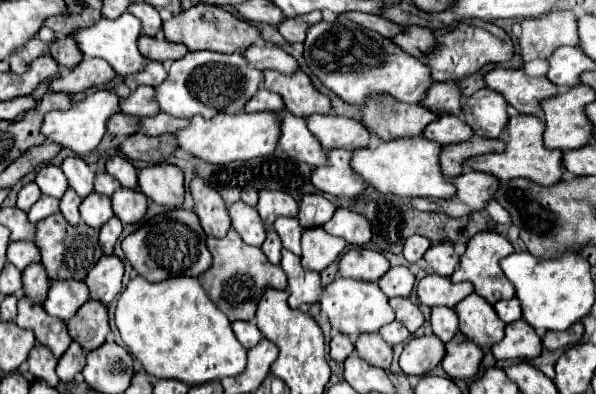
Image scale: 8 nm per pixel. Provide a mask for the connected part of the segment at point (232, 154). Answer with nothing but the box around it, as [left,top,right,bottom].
[174,113,278,163]

